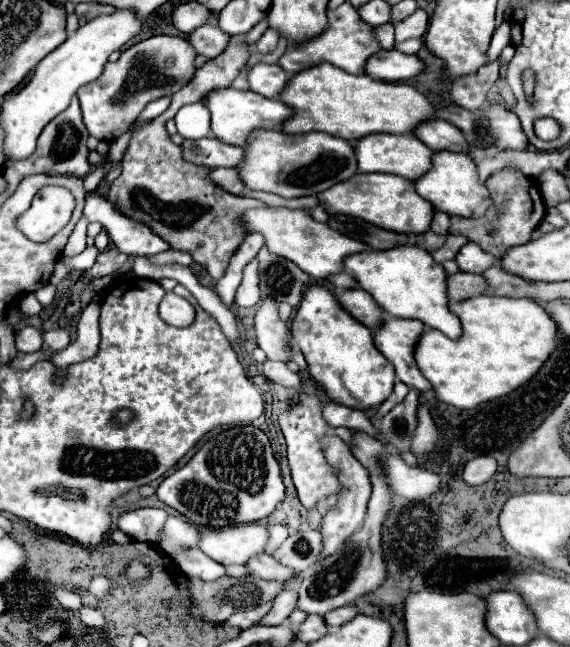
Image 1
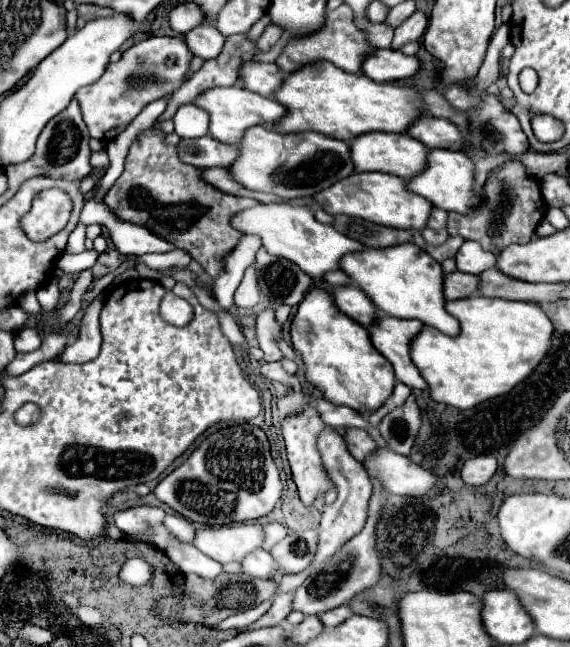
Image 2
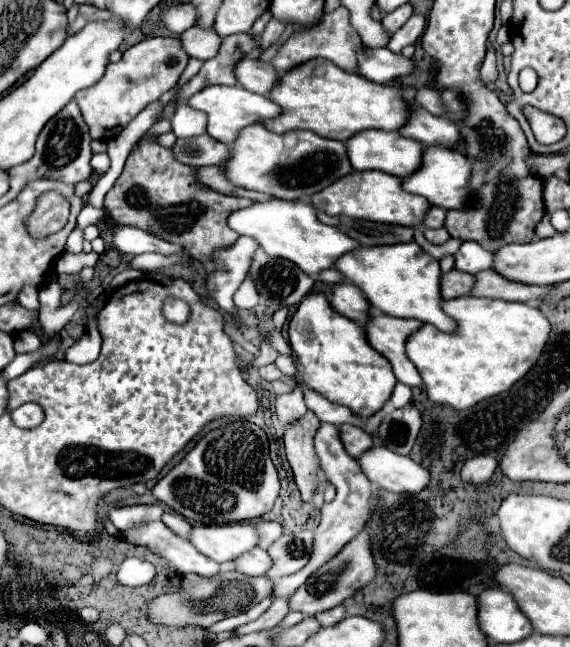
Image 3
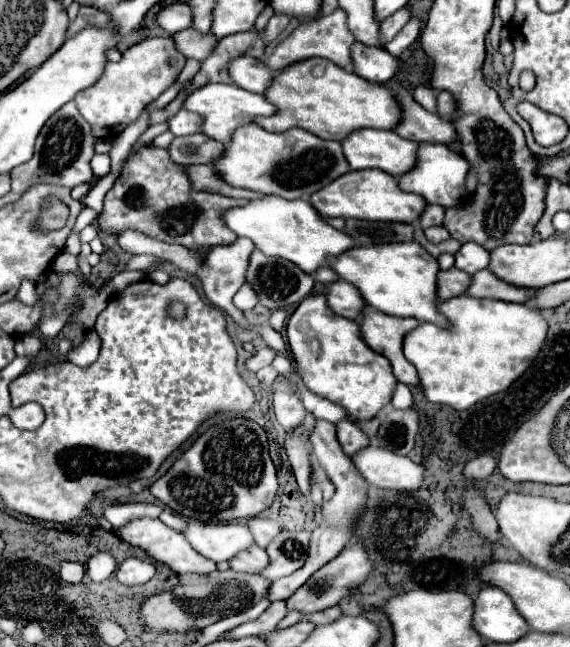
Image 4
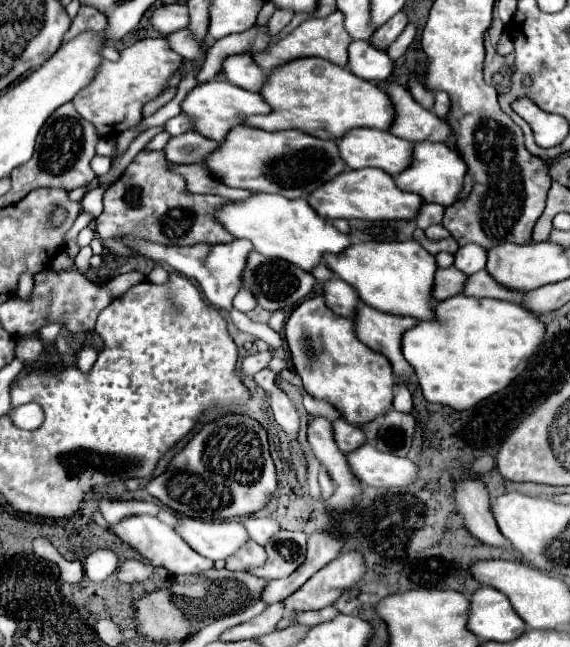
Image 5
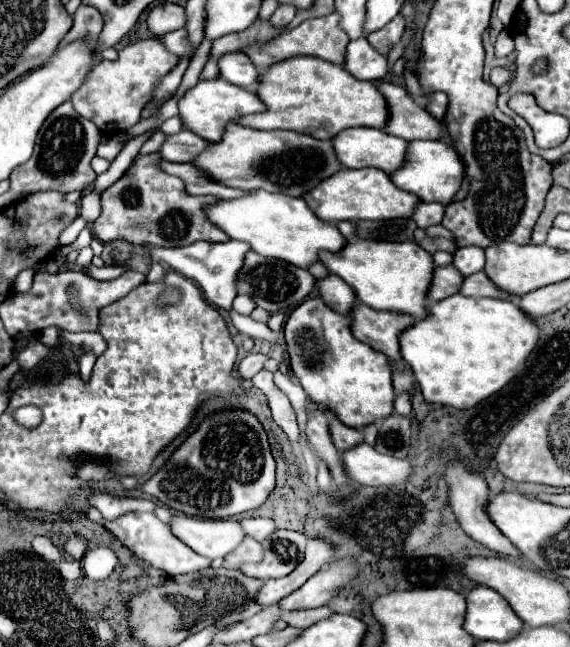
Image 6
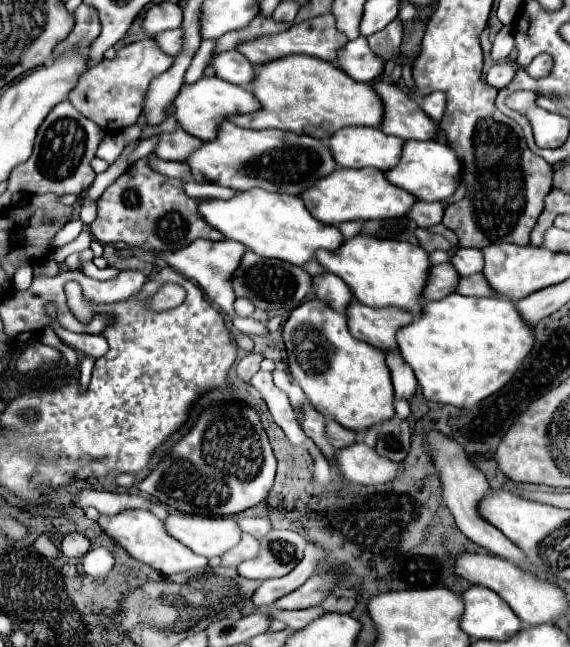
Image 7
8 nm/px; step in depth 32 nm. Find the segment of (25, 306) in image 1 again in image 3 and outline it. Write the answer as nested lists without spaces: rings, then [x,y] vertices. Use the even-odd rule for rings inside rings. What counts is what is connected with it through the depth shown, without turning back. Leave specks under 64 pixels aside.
[[[24,286],[20,290],[20,296],[18,296],[18,302],[30,310],[36,310],[38,308],[38,290],[32,288],[32,286]]]

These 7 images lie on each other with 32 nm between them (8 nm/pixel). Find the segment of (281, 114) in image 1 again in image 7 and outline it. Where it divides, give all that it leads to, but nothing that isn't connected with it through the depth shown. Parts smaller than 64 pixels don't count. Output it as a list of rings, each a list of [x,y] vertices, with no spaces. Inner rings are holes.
[[[204,76],[194,84],[182,86],[182,90],[178,92],[178,96],[174,100],[174,118],[176,118],[178,126],[182,130],[186,130],[188,134],[192,134],[200,140],[214,140],[216,126],[224,120],[224,116],[228,116],[232,112],[236,112],[236,114],[254,112],[258,108],[260,108],[260,104],[246,88],[242,88],[238,84],[230,84],[226,80],[220,80],[216,76]]]

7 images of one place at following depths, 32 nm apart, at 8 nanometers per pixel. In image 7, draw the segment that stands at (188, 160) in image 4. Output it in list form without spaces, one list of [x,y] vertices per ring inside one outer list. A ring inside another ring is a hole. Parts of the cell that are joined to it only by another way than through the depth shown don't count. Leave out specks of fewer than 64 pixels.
[[[174,130],[174,132],[162,132],[158,136],[158,144],[154,148],[154,154],[160,156],[162,160],[186,160],[188,152],[196,150],[202,142],[190,134],[186,134],[184,130]]]

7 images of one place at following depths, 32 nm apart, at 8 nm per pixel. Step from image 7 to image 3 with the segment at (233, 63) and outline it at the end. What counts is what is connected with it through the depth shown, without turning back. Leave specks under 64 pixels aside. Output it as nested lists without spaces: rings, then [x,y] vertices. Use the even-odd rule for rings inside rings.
[[[252,58],[238,60],[234,66],[234,76],[242,88],[256,94],[264,94],[264,96],[270,92],[270,88],[278,80],[278,74],[270,64],[262,60],[252,60]]]

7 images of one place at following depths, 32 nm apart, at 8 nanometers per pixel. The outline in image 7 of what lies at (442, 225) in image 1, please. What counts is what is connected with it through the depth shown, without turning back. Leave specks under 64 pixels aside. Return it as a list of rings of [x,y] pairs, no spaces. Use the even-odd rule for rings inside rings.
[[[416,200],[408,212],[408,218],[412,218],[422,228],[430,228],[430,226],[442,222],[442,214],[444,214],[442,202],[420,202],[420,200]]]

